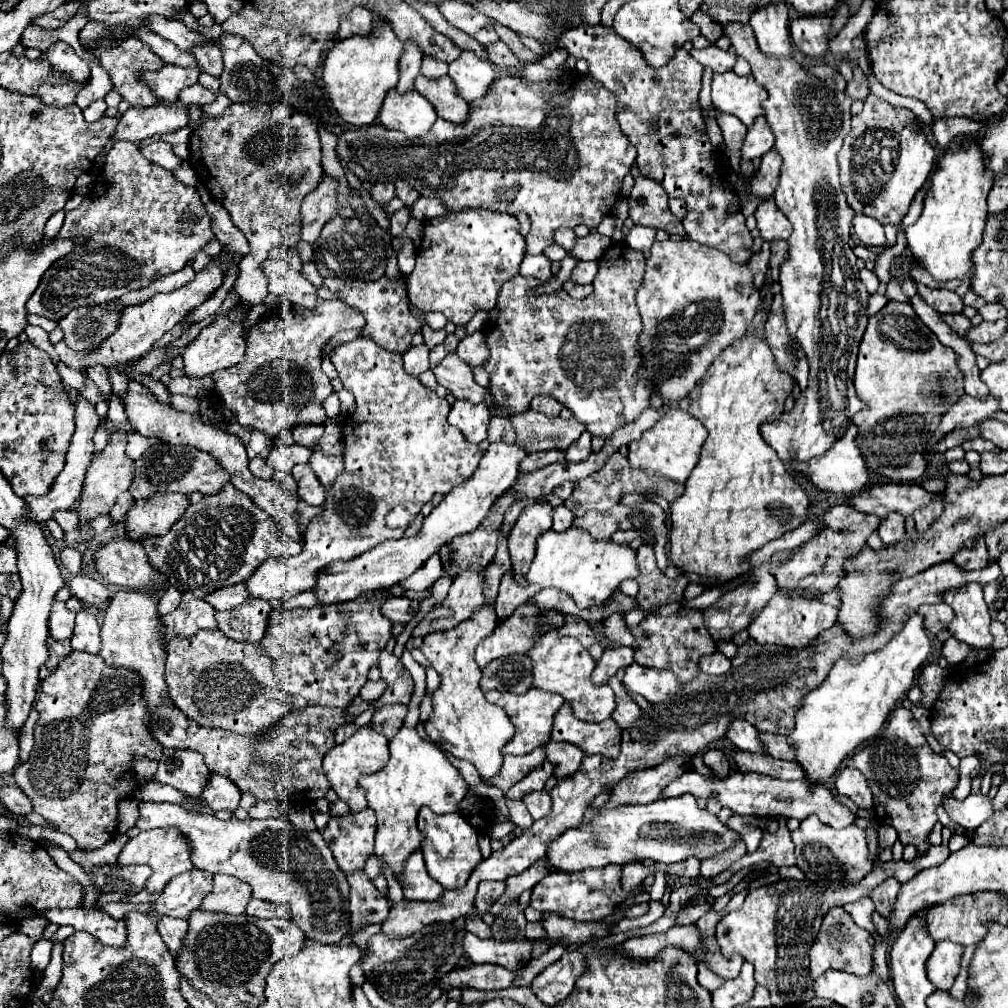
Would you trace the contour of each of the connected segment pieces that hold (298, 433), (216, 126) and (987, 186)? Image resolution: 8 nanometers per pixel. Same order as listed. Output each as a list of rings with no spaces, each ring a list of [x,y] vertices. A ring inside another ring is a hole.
[[[297,425],[293,429],[293,437],[295,437],[295,441],[299,445],[309,447],[313,451],[321,451],[317,443],[323,437],[323,425],[315,425],[315,427],[311,427],[311,425]]]
[[[231,103],[227,111],[223,111],[221,117],[209,117],[205,123],[193,131],[191,141],[191,167],[197,171],[201,183],[211,191],[211,195],[229,211],[233,223],[245,233],[249,241],[249,255],[241,259],[239,265],[239,277],[235,281],[235,291],[241,295],[241,299],[247,299],[253,305],[263,303],[267,297],[267,279],[261,273],[261,263],[267,259],[267,251],[275,245],[297,245],[299,243],[299,229],[303,225],[301,221],[301,203],[305,195],[309,195],[323,179],[321,169],[321,143],[317,125],[287,107],[287,103]],[[275,175],[283,175],[283,183],[275,179]]]
[[[973,143],[969,149],[961,149],[955,155],[947,151],[939,159],[939,169],[933,175],[933,185],[931,185],[929,195],[925,197],[921,217],[913,225],[905,227],[907,249],[935,277],[937,283],[945,283],[951,279],[969,279],[971,271],[975,271],[975,265],[971,263],[971,253],[981,243],[983,227],[987,221],[987,193],[989,191],[991,191],[991,173],[987,173],[983,167],[983,157],[977,143]]]

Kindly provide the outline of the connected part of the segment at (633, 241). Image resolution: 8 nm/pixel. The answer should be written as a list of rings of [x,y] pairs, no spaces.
[[[635,225],[633,229],[629,229],[629,233],[625,235],[625,243],[641,253],[649,253],[651,245],[655,243],[655,229],[653,227],[641,227]]]

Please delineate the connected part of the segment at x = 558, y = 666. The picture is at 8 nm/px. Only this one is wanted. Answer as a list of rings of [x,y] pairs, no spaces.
[[[549,631],[535,643],[529,655],[533,659],[533,683],[537,689],[563,695],[565,701],[571,703],[577,719],[603,721],[611,717],[615,711],[615,693],[607,683],[603,683],[603,687],[595,687],[595,683],[591,683],[595,661],[575,637],[563,637],[557,631]]]

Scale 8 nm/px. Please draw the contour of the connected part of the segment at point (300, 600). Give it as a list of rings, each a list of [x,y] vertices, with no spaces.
[[[306,591],[294,597],[282,599],[283,599],[282,607],[287,610],[297,607],[312,608],[315,606],[322,605],[316,598],[314,591]]]

